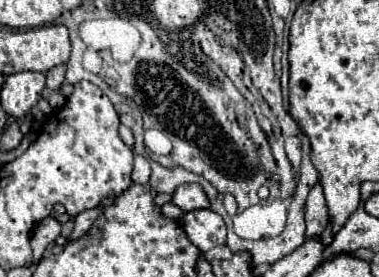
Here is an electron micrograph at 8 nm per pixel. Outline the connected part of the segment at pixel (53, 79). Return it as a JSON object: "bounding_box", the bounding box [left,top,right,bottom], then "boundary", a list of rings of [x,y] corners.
{"bounding_box":[47,66,65,90],"boundary":[[[55,66],[47,72],[47,88],[49,90],[59,90],[65,82],[65,66]]]}

